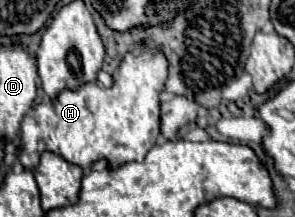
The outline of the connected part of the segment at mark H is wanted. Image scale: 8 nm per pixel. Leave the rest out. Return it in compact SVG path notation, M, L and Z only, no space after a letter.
M144 40L136 42L118 66L118 74L112 76L114 84L110 88L100 86L98 82L82 84L76 90L64 90L54 100L36 104L22 120L20 126L20 162L24 168L34 170L38 164L38 156L44 150L56 152L64 156L68 162L78 164L82 168L90 168L100 158L106 158L112 166L120 166L126 162L144 160L148 150L156 144L160 136L160 92L164 90L164 82L168 78L168 60L160 48L150 48Z

